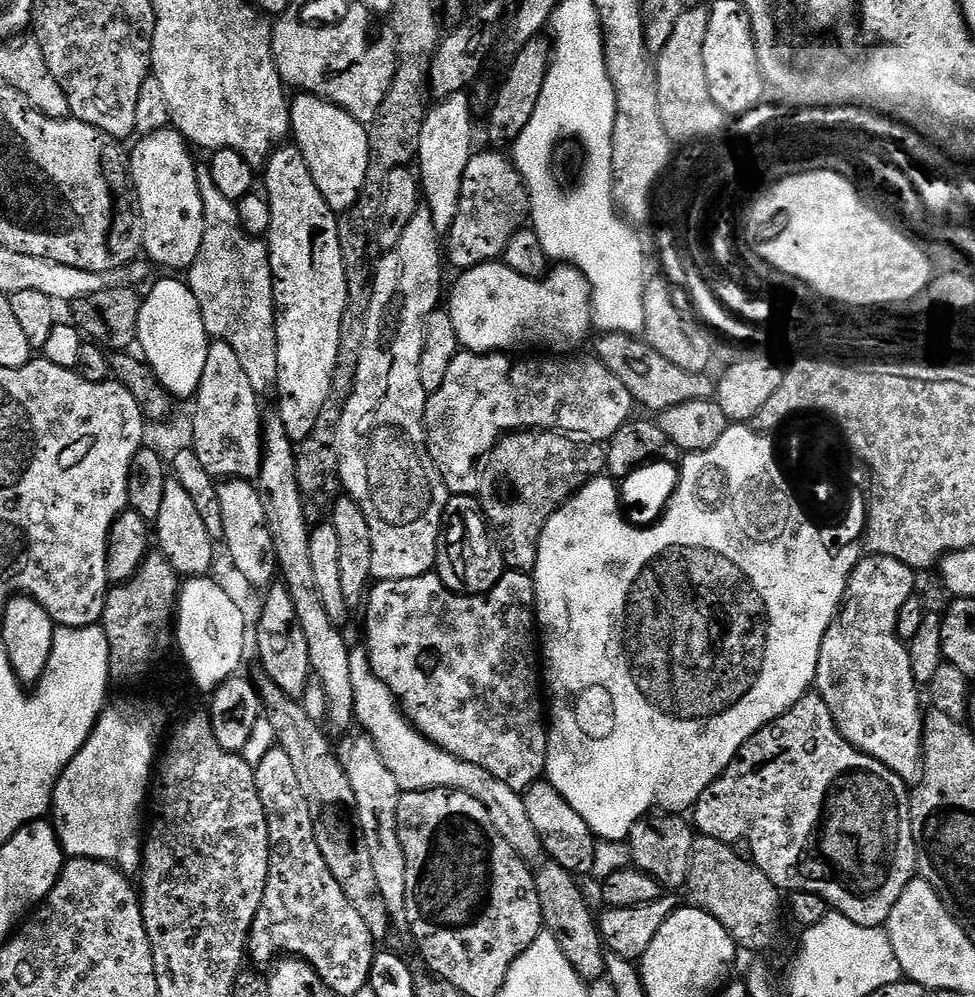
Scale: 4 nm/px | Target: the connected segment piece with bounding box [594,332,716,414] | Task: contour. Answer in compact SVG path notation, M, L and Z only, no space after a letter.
M606 332L597 335L596 349L594 355L597 360L601 360L610 370L610 374L615 374L618 379L630 390L633 401L644 408L649 408L652 414L659 414L670 410L670 406L682 406L682 402L698 402L699 400L710 400L716 395L716 380L708 372L691 372L682 370L682 366L674 366L670 358L662 358L658 350L654 350L643 339L635 336L627 336L621 332Z

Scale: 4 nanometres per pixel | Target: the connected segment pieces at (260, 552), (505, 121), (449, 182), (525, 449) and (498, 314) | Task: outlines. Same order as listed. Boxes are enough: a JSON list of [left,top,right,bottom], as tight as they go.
[[217,480,278,590],[488,39,550,150],[416,91,474,233],[478,430,606,573],[446,262,594,354]]

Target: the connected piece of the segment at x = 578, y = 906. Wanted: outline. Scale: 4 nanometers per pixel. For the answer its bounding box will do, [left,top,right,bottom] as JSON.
[535,862,608,981]

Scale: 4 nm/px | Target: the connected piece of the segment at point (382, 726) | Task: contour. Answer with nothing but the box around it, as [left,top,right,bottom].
[350,647,541,858]

